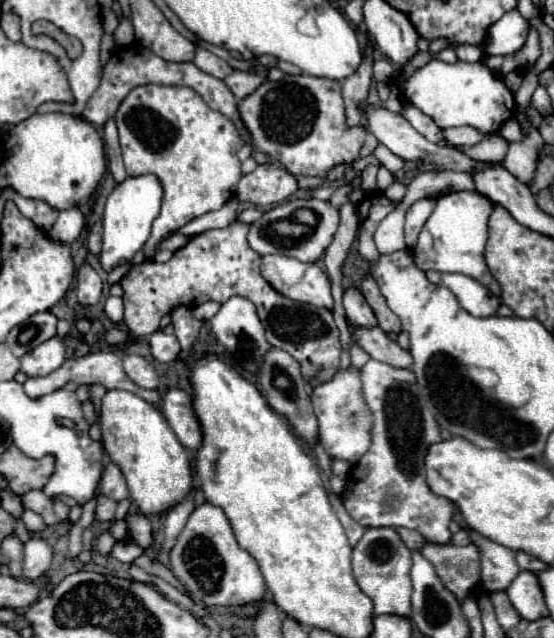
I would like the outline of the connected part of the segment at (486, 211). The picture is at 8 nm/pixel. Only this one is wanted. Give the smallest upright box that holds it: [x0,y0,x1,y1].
[412,191,500,295]

